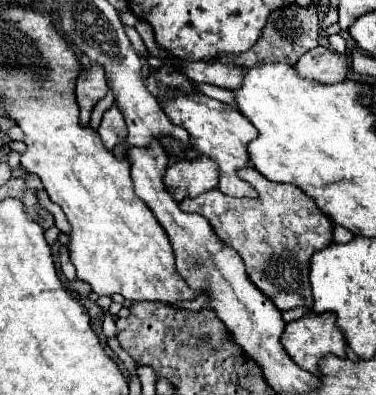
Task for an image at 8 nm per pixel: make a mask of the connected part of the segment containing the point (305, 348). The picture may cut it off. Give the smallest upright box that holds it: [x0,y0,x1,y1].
[283,313,345,375]

